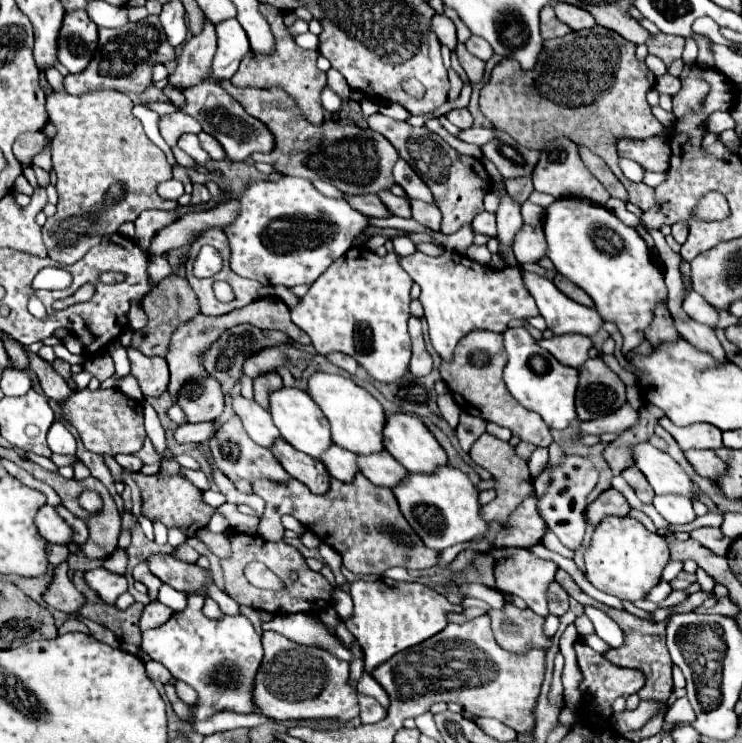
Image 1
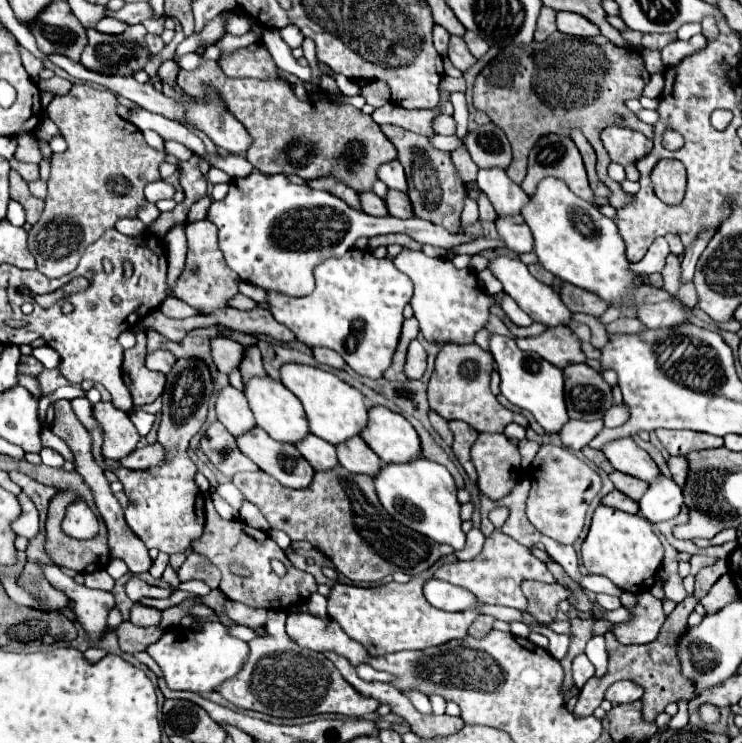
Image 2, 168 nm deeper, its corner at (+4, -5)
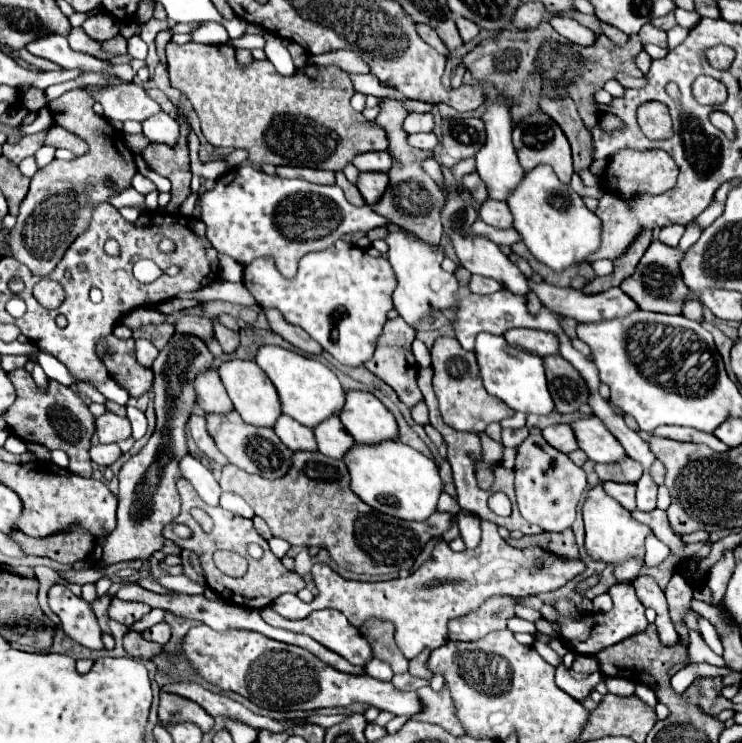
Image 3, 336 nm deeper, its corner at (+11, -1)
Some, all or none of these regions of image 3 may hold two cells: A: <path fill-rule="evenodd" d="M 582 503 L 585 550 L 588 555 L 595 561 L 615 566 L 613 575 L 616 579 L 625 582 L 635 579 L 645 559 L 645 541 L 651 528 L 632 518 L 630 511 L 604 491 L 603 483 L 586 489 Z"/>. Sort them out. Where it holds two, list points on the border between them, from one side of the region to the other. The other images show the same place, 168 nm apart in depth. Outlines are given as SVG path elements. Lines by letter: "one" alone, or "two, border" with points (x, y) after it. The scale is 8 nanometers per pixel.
A: one

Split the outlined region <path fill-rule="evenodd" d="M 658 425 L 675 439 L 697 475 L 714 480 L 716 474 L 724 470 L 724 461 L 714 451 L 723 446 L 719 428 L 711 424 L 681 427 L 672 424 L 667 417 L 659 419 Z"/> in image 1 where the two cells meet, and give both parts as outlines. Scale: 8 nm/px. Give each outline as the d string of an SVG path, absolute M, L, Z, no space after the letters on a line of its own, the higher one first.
M667 417L659 419L658 425L671 434L681 450L715 450L723 446L722 432L711 424L692 424L681 427L672 424Z
M689 449L684 451L687 461L695 469L697 475L714 480L716 474L722 472L725 468L724 461L720 460L720 457L714 450L696 450Z

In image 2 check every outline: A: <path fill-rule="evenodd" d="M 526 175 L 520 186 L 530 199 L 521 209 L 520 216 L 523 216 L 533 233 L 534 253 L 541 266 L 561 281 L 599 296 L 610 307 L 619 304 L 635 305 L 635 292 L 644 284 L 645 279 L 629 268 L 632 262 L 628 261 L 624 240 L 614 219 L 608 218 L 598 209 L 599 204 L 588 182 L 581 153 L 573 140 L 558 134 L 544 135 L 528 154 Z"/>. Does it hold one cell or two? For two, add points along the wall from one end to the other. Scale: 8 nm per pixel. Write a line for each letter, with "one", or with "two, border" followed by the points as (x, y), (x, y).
A: two, border (531, 196), (537, 185), (545, 177), (551, 176), (560, 179), (579, 197), (597, 207)

